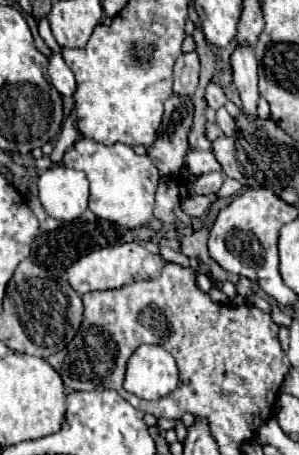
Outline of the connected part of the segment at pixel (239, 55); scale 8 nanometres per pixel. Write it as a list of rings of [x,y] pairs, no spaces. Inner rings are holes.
[[[236,47],[232,53],[232,71],[234,83],[238,87],[242,99],[242,111],[254,121],[258,111],[258,65],[254,59],[254,51],[250,47]]]

